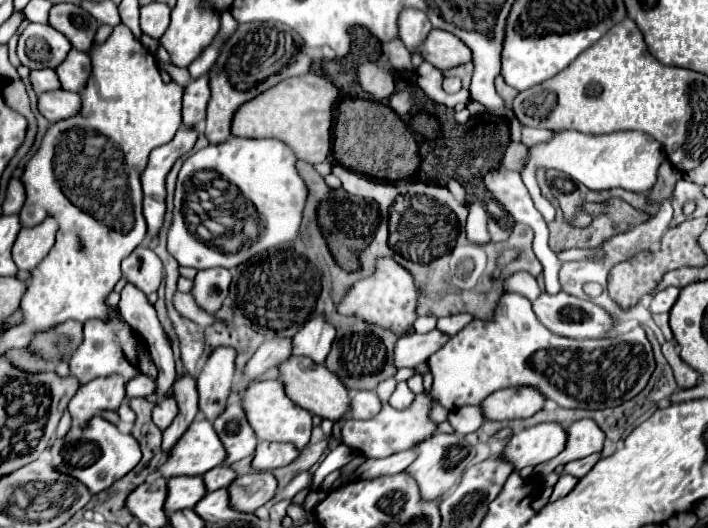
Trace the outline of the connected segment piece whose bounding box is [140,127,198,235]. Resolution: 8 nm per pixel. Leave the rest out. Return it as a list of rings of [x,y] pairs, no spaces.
[[[180,127],[176,137],[168,145],[162,145],[160,149],[154,149],[150,153],[148,165],[140,177],[142,191],[144,191],[144,219],[146,219],[150,235],[158,233],[162,219],[164,219],[164,211],[166,211],[164,179],[166,179],[168,171],[172,169],[174,161],[184,151],[190,151],[194,147],[196,137],[198,137],[196,129]]]

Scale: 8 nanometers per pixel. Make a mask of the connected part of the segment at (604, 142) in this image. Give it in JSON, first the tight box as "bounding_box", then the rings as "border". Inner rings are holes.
{"bounding_box":[521,129,666,193],"border":[[[560,129],[554,131],[552,139],[540,145],[532,145],[529,151],[530,160],[521,173],[527,189],[532,179],[530,173],[535,175],[538,169],[556,169],[580,181],[592,191],[606,191],[620,187],[626,191],[640,193],[654,187],[656,171],[666,157],[662,145],[642,131],[614,131],[604,135],[590,135],[574,129]]]}

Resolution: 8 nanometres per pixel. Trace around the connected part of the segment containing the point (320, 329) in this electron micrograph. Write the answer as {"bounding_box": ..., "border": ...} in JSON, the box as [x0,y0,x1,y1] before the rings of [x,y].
{"bounding_box":[292,317,336,363],"border":[[[314,317],[314,321],[306,323],[292,337],[292,355],[306,355],[316,363],[324,363],[334,337],[336,331],[332,329],[332,325],[328,325],[324,317]]]}

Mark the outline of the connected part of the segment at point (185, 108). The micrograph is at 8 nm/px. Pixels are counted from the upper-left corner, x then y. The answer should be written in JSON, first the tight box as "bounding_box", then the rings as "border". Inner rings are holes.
{"bounding_box":[182,75,208,127],"border":[[[208,75],[198,77],[196,81],[188,83],[184,89],[182,99],[182,125],[184,127],[200,127],[206,117],[206,103],[208,103]]]}

